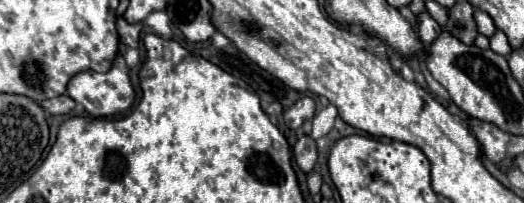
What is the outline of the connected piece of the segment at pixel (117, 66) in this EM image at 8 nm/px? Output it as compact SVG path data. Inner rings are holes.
M117 55L107 73L95 73L95 71L77 73L71 79L71 83L67 85L67 95L75 103L83 105L85 111L93 117L111 117L111 115L127 111L135 99L135 91L133 91L131 81L129 81L129 69L125 65L125 59L121 55Z

